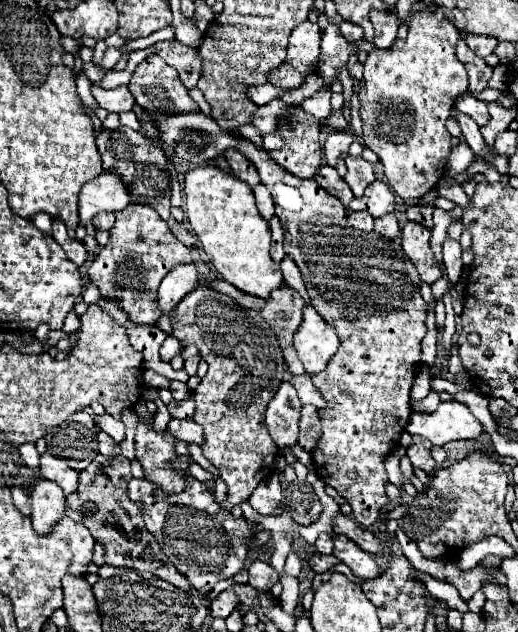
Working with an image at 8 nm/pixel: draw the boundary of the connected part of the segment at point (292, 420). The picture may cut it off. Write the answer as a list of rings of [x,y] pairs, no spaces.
[[[282,382],[266,408],[268,432],[280,448],[292,446],[298,440],[300,408],[302,402],[298,400],[296,390],[288,382]]]

